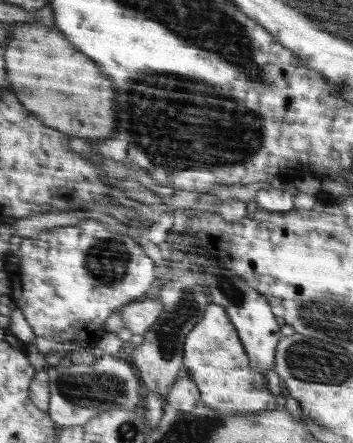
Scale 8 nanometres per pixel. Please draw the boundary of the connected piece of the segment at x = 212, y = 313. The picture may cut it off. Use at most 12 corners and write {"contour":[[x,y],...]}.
{"contour":[[226,310],[188,332],[183,371],[222,415],[276,409]]}

